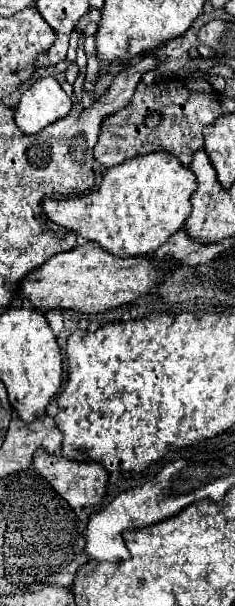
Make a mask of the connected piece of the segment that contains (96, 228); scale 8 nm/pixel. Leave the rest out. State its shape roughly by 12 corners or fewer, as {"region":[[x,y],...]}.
{"region":[[173,153],[127,159],[45,215],[113,255],[157,251],[197,177]]}

